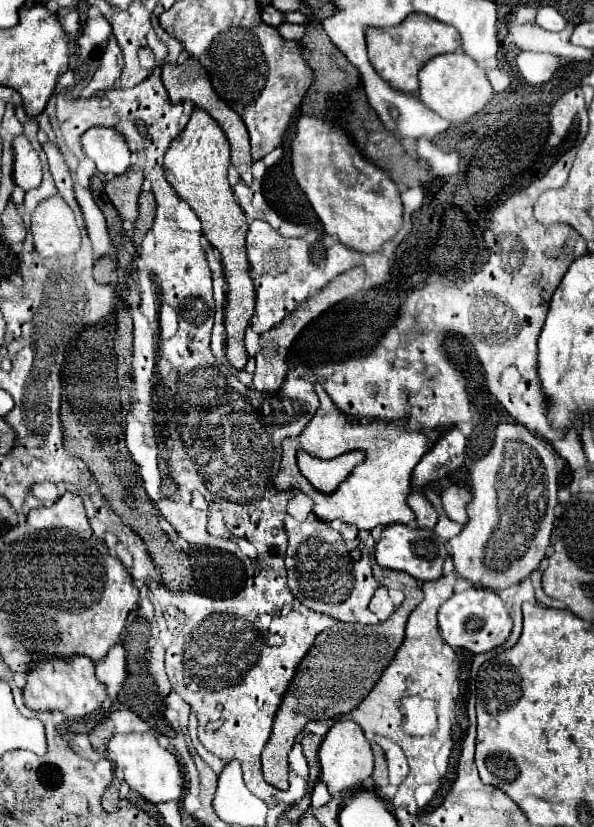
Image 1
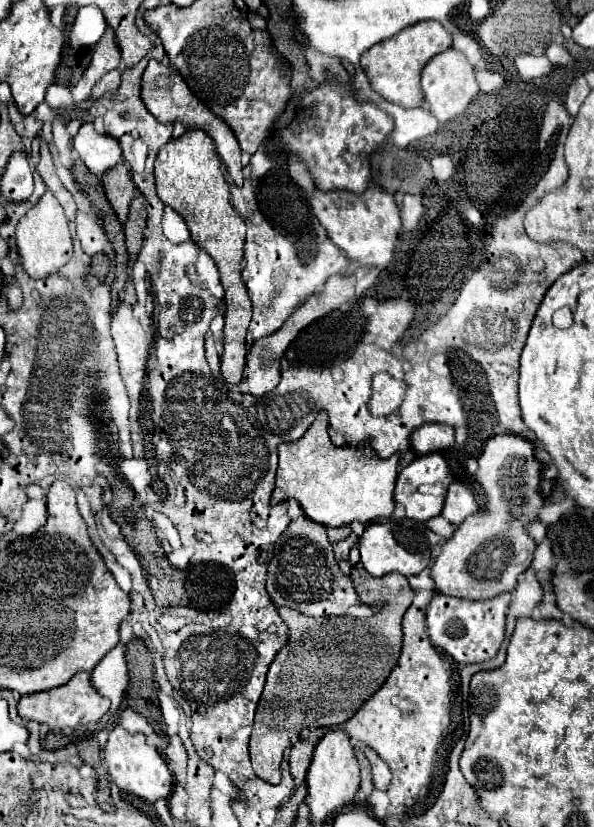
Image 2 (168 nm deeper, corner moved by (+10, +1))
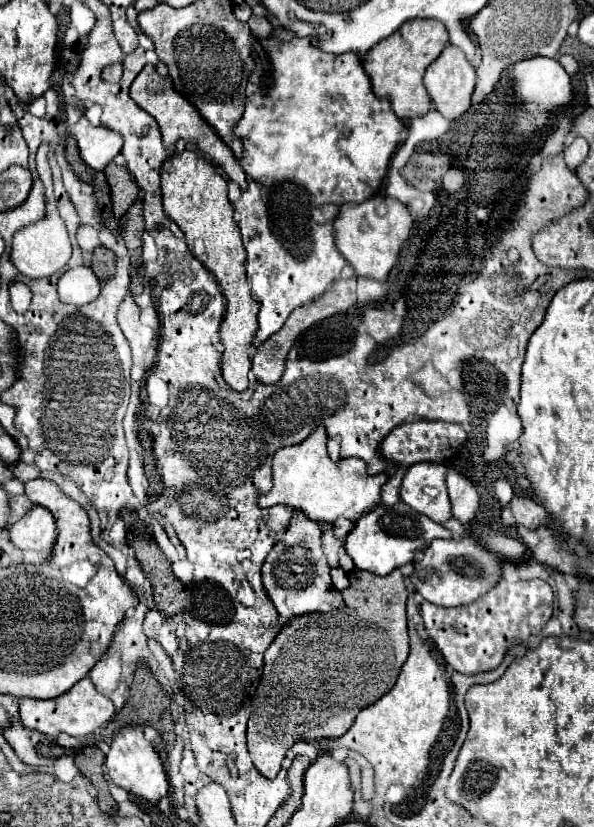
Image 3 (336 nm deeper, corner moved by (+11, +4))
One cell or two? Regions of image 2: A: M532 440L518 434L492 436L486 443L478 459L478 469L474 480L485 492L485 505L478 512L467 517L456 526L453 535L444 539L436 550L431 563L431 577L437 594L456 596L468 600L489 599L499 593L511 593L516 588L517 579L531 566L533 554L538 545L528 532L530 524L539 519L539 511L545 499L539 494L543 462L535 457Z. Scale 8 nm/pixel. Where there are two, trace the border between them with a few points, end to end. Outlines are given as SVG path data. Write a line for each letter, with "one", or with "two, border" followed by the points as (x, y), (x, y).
A: one

